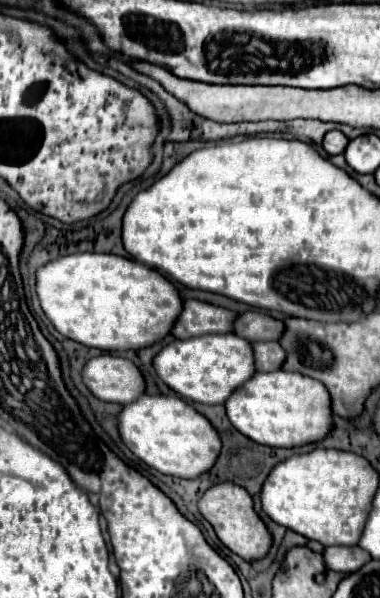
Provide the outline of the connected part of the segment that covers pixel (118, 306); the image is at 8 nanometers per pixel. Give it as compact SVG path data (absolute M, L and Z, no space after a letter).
M84 252L58 258L36 272L36 292L42 310L62 336L106 352L140 350L164 340L170 334L170 326L174 326L174 318L178 318L178 314L182 312L180 292L170 280L166 280L158 270L148 268L146 264L114 254Z

